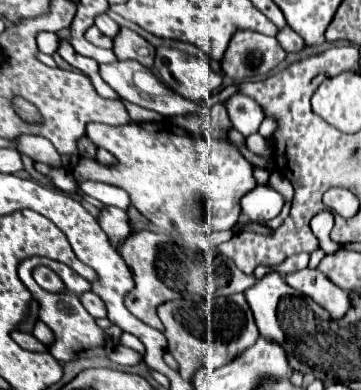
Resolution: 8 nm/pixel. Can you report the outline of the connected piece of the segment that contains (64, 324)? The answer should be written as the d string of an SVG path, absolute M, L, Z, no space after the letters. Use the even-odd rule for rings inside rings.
M32 256L26 258L20 266L18 266L18 276L20 280L26 284L26 288L32 292L34 300L38 300L40 304L40 320L54 332L56 340L54 344L48 348L48 352L60 360L60 362L70 362L70 360L78 360L78 358L92 358L92 356L108 356L114 350L114 344L110 342L110 338L106 336L106 332L96 324L96 320L88 314L88 310L82 306L80 296L90 288L90 282L84 280L82 276L78 276L72 268L68 268L62 262L50 260L50 258L40 258L40 256ZM36 266L48 266L52 268L60 280L64 282L64 292L46 292L44 288L40 288L36 284L36 280L32 278L32 272Z

